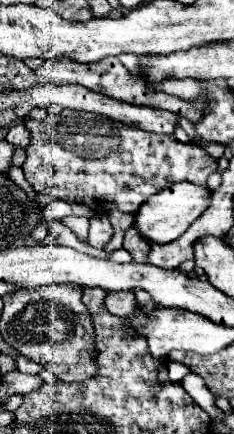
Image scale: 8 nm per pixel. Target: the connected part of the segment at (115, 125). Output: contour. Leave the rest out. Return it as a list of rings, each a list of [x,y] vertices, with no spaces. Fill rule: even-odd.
[[[62,110],[58,116],[50,116],[46,122],[36,122],[32,118],[26,118],[26,126],[30,130],[30,144],[26,148],[28,156],[26,156],[26,162],[22,166],[24,174],[26,174],[26,180],[30,182],[30,186],[38,192],[46,192],[54,198],[60,198],[60,200],[66,200],[66,202],[78,202],[78,204],[86,204],[86,206],[100,206],[98,210],[92,208],[94,212],[100,212],[100,210],[110,210],[110,206],[116,206],[120,208],[122,212],[130,212],[134,214],[140,204],[144,204],[152,194],[158,194],[160,190],[164,190],[166,186],[170,184],[176,184],[176,182],[190,182],[190,184],[196,184],[196,186],[206,186],[206,178],[218,170],[218,158],[212,158],[208,154],[208,150],[202,146],[202,144],[184,144],[180,140],[176,140],[174,136],[168,136],[168,134],[152,134],[152,132],[146,132],[146,130],[140,130],[140,128],[132,128],[132,126],[124,126],[120,122],[110,122],[110,118],[104,118],[104,116],[96,116],[96,114],[88,114],[88,112],[74,112],[74,110]]]

